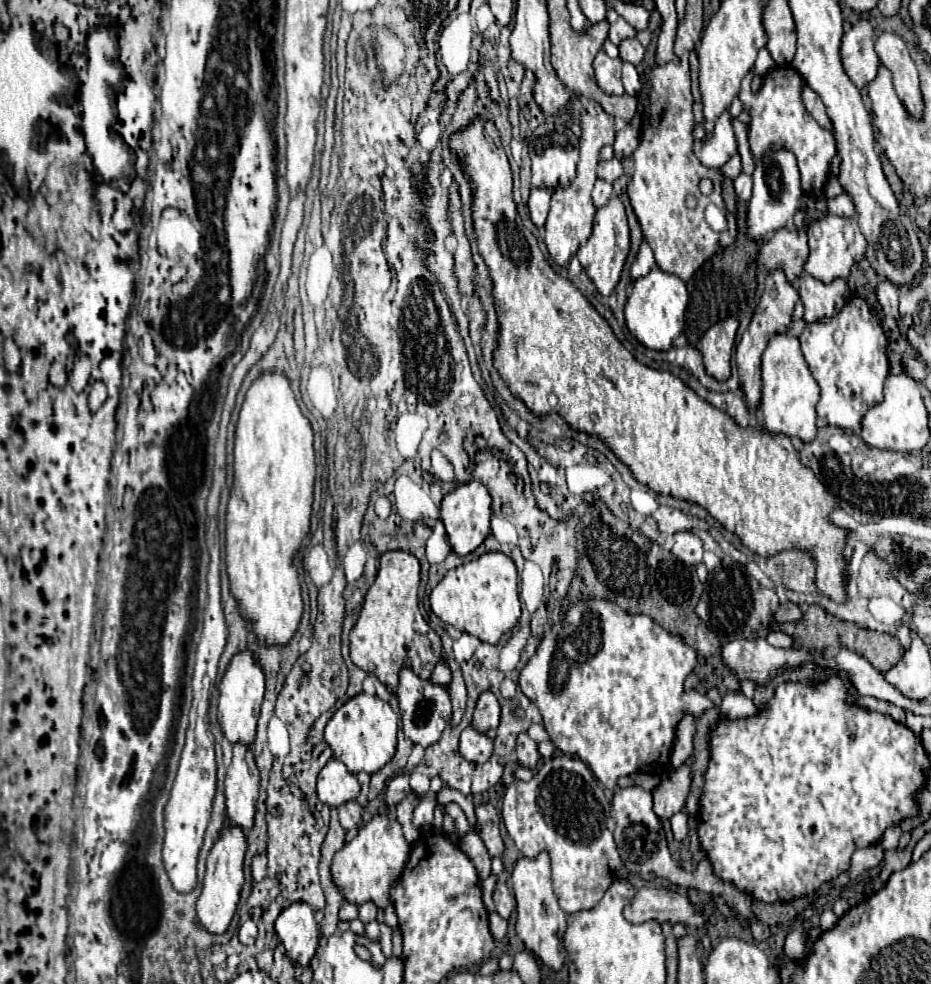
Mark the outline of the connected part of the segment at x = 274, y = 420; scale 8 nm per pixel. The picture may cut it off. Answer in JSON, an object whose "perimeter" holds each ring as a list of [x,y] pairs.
{"perimeter":[[[269,371],[247,389],[235,427],[233,487],[227,505],[227,573],[241,613],[263,643],[287,643],[303,613],[293,557],[309,533],[315,481],[313,429],[301,413],[291,381]]]}

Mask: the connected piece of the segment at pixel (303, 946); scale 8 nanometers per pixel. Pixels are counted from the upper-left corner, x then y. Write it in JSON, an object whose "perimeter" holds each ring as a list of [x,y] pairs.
{"perimeter":[[[299,901],[283,909],[275,921],[275,931],[289,957],[307,967],[319,945],[319,929],[311,905]]]}

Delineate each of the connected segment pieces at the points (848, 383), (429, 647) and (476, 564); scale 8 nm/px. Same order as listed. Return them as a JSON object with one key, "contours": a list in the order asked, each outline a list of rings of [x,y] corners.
{"contours":[[[[851,299],[835,317],[807,325],[799,341],[811,375],[821,389],[817,417],[827,419],[829,425],[857,433],[865,411],[883,401],[883,383],[889,375],[889,343],[869,305],[865,299]]],[[[387,551],[381,555],[381,565],[375,583],[369,587],[363,609],[353,631],[349,633],[351,661],[367,673],[373,673],[389,691],[397,687],[399,671],[411,667],[421,679],[429,679],[433,667],[441,661],[441,639],[425,623],[419,611],[419,561],[407,551]]],[[[485,553],[457,569],[451,569],[443,581],[431,591],[431,609],[447,625],[479,637],[485,643],[499,643],[521,616],[515,563],[503,553]]]]}

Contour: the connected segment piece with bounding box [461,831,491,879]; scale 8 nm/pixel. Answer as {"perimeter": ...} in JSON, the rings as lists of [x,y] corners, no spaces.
{"perimeter":[[[471,831],[471,833],[467,833],[467,837],[463,837],[461,851],[473,861],[481,879],[485,879],[491,873],[491,857],[489,857],[481,837],[477,835],[477,831]]]}

